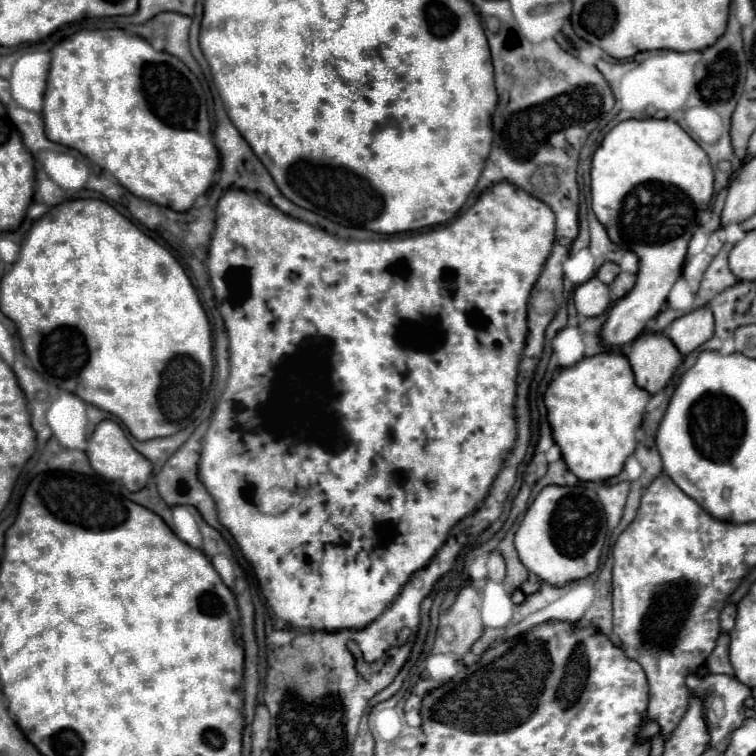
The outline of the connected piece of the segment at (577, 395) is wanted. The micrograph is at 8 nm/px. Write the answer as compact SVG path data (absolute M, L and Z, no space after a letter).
M599 353L593 357L583 357L579 363L571 367L563 367L557 377L551 379L547 391L543 395L543 403L547 407L547 421L553 429L553 439L561 449L563 461L567 469L579 481L601 481L621 473L625 459L635 451L635 431L641 425L645 405L651 399L645 389L639 389L633 381L633 371L625 355Z

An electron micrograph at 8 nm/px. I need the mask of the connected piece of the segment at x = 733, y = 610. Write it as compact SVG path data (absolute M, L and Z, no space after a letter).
M729 603L723 611L721 611L721 631L731 631L735 625L735 617L737 617L737 605Z

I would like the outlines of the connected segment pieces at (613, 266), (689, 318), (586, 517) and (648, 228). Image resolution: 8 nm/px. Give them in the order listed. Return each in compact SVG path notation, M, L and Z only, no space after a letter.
M605 263L605 265L597 271L597 277L599 277L605 285L611 285L619 273L621 273L621 269L619 269L617 263Z
M699 307L679 319L675 319L665 335L673 341L681 355L689 355L709 337L713 337L713 313L709 307Z
M583 485L545 487L527 509L517 533L515 549L521 563L551 587L563 587L571 581L585 579L599 567L601 547L605 543L607 525L603 505L595 491Z
M627 119L615 125L605 135L603 143L593 155L591 165L591 207L597 219L605 225L609 239L621 249L633 251L639 257L639 271L633 293L629 293L629 297L623 297L613 305L601 329L601 337L605 337L607 345L627 347L627 343L637 339L645 331L647 323L659 315L673 283L681 275L687 245L699 225L699 211L709 205L711 195L713 169L709 157L675 121Z

